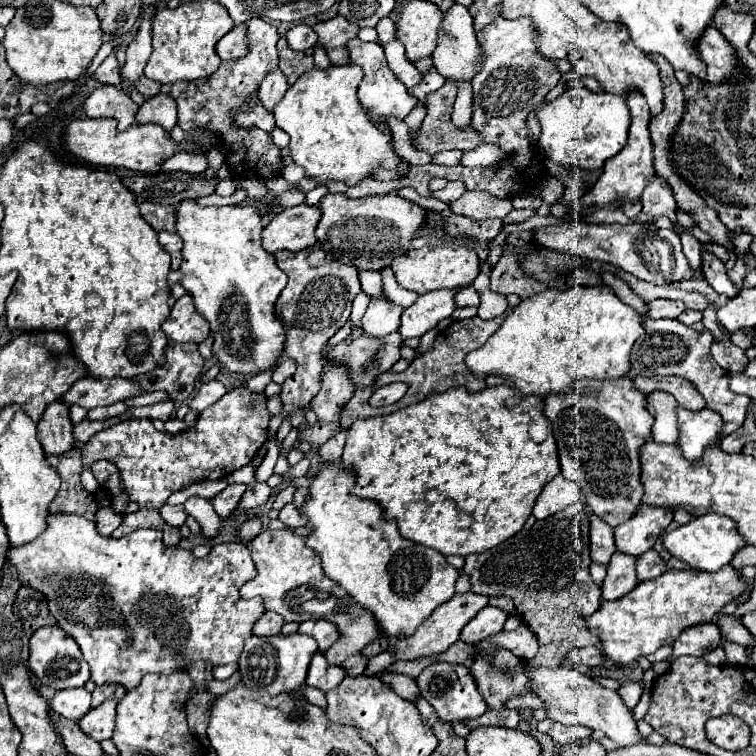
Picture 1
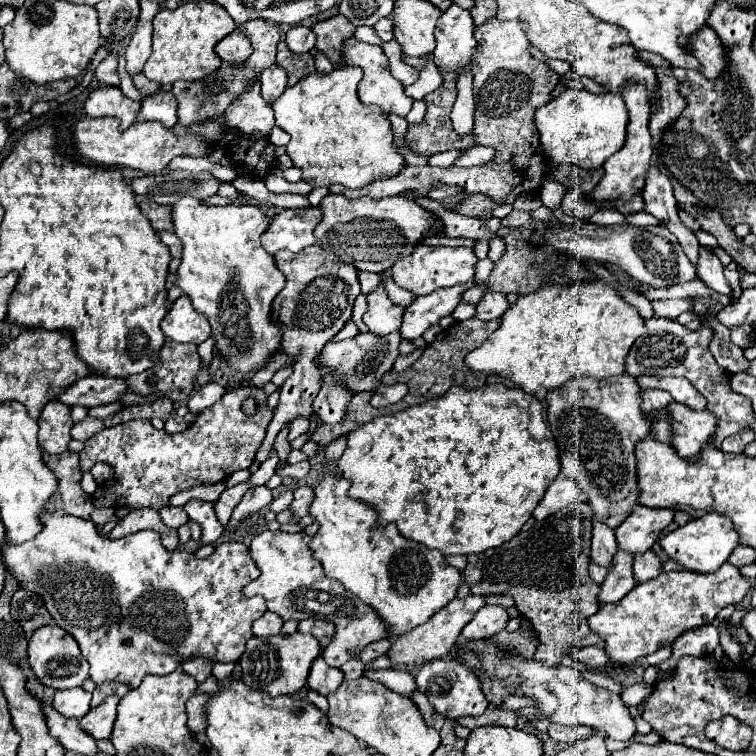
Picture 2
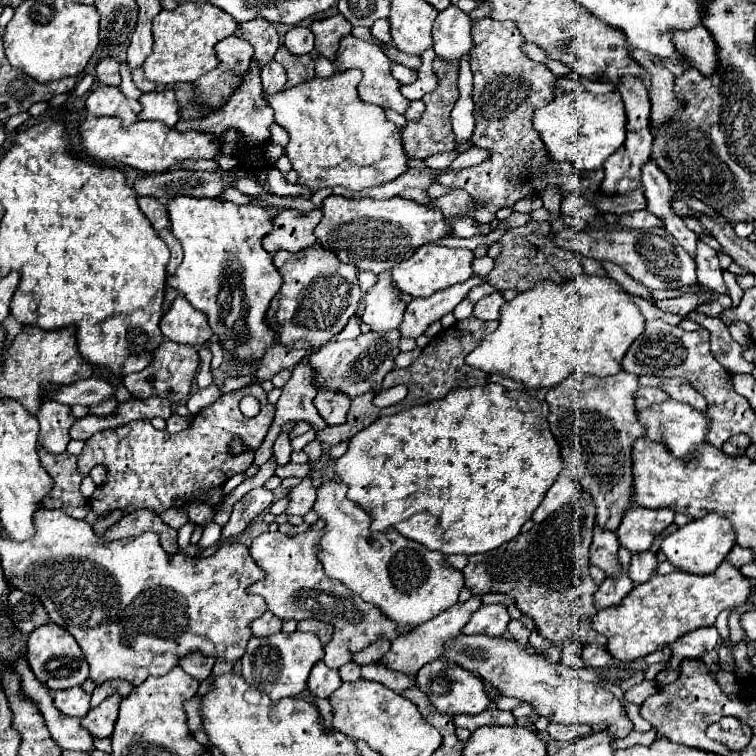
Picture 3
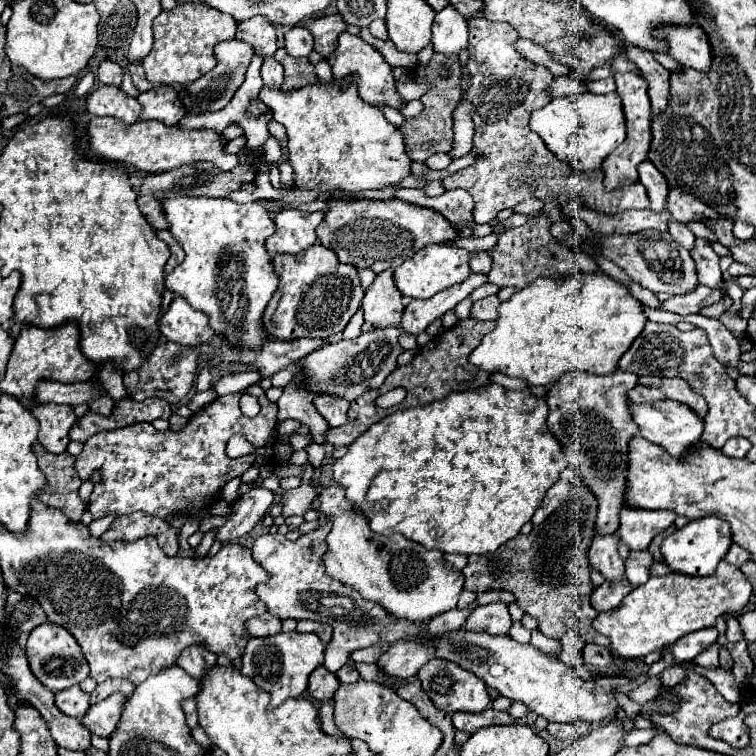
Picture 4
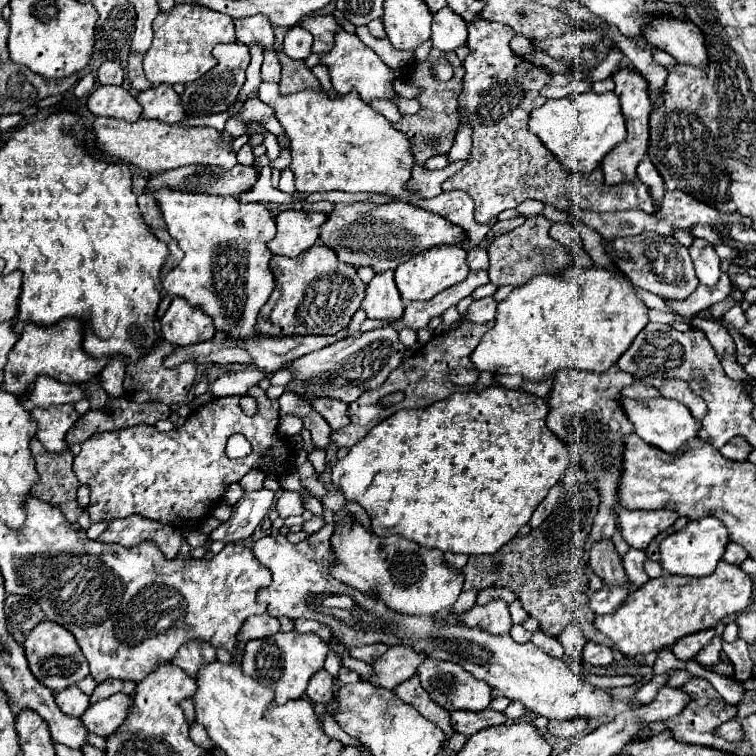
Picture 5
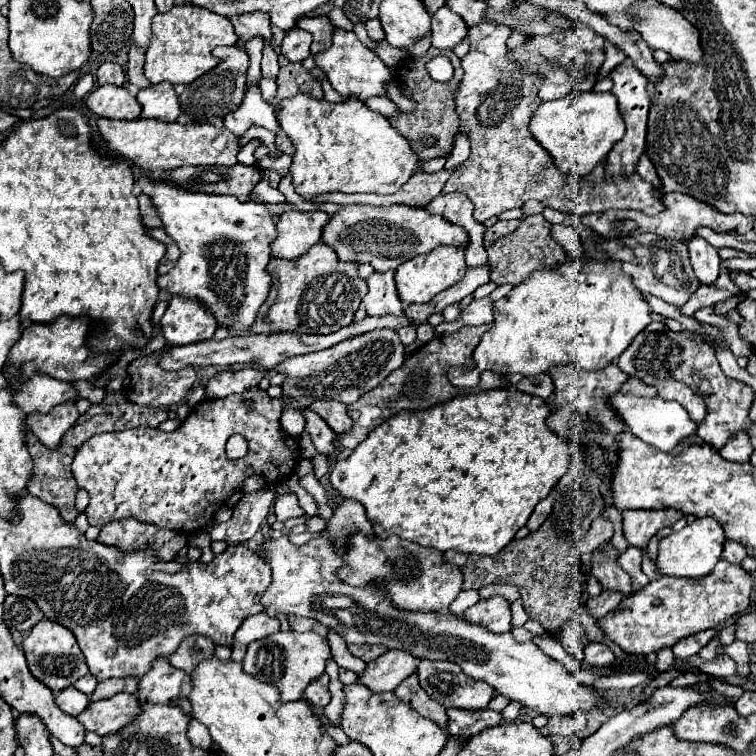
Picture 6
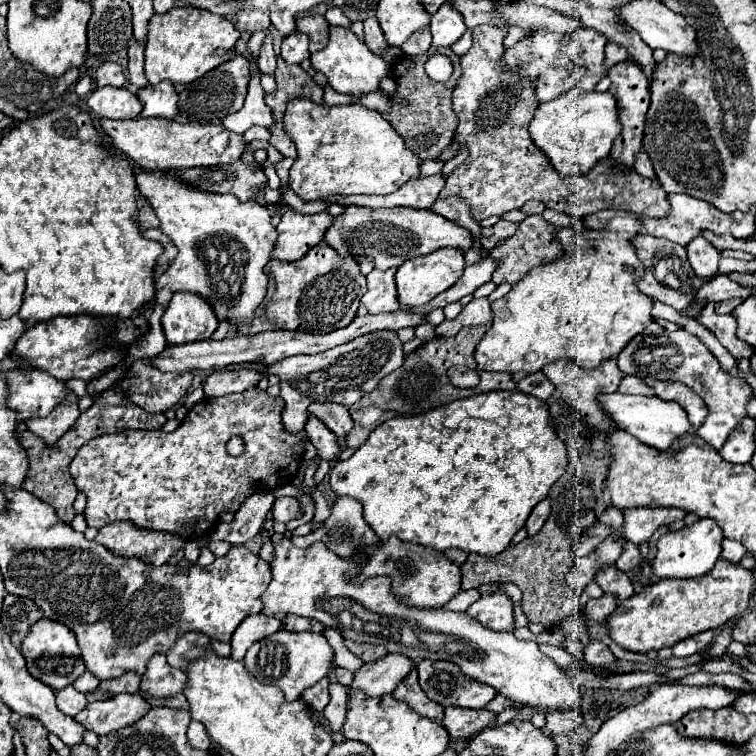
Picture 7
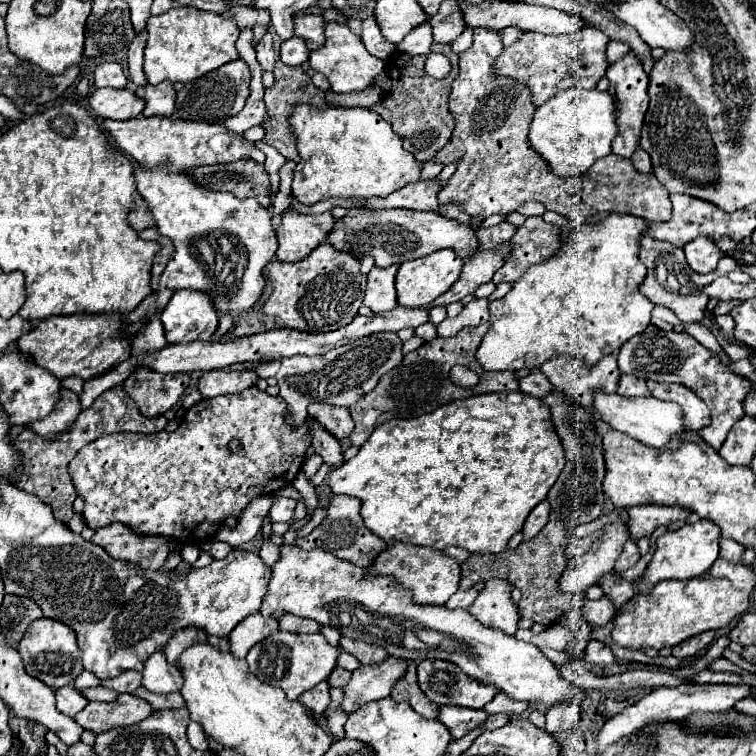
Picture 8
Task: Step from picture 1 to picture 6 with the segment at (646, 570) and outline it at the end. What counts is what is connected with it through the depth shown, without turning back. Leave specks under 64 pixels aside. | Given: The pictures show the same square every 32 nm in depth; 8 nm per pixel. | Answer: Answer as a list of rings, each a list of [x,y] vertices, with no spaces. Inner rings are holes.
[[[628,546],[628,550],[618,556],[618,564],[624,572],[630,574],[634,588],[644,588],[644,584],[648,584],[648,578],[644,576],[644,572],[640,568],[640,564],[642,564],[642,550],[640,548]]]

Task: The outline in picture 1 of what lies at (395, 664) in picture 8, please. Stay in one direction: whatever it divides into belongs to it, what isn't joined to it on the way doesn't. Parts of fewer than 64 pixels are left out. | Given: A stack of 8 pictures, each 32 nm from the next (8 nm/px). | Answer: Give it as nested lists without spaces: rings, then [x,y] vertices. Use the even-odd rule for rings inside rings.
[[[468,592],[468,594],[456,594],[452,600],[448,600],[446,604],[442,604],[424,624],[420,624],[416,628],[416,632],[404,640],[398,640],[392,646],[392,652],[396,656],[396,660],[418,660],[424,656],[438,656],[442,652],[446,652],[460,636],[460,628],[464,628],[464,624],[468,624],[478,610],[482,610],[484,606],[488,606],[488,598]]]

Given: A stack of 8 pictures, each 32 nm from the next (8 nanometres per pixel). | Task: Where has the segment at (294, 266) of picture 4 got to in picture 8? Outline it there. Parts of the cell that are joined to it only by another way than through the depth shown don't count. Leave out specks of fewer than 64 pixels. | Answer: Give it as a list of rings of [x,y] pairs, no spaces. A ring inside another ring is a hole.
[[[324,242],[308,260],[296,264],[290,262],[268,262],[264,266],[266,288],[260,300],[248,314],[242,314],[234,328],[228,330],[220,340],[242,338],[274,328],[296,328],[302,332],[330,332],[346,326],[358,314],[364,300],[366,274],[360,272],[360,258],[350,252],[340,252],[332,244]],[[328,268],[332,268],[328,272]],[[306,296],[306,302],[302,298]]]

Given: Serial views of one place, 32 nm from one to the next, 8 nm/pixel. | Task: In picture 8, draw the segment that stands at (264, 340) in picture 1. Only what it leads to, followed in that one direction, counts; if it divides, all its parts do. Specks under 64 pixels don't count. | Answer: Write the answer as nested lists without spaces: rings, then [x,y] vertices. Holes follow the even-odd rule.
[[[138,168],[134,176],[140,196],[154,214],[158,234],[168,236],[174,244],[174,254],[160,276],[160,288],[202,290],[214,298],[220,314],[232,314],[234,318],[250,310],[266,286],[262,268],[278,248],[270,210],[252,198],[238,200],[228,192],[200,188],[192,182],[188,170]],[[204,248],[216,248],[216,262],[206,256]]]

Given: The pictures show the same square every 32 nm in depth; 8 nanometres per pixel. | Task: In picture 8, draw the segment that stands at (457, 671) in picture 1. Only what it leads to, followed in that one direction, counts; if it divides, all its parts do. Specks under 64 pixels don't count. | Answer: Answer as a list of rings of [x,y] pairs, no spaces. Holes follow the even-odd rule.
[[[422,660],[418,664],[418,686],[438,706],[452,704],[476,710],[484,708],[498,692],[492,684],[480,684],[444,660]]]

